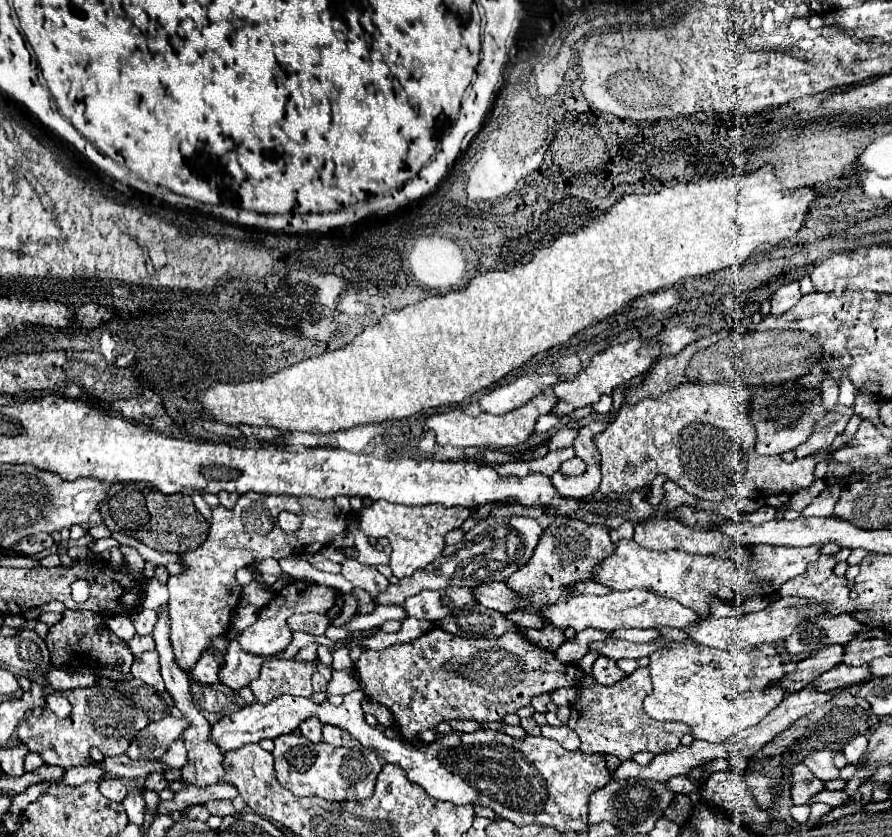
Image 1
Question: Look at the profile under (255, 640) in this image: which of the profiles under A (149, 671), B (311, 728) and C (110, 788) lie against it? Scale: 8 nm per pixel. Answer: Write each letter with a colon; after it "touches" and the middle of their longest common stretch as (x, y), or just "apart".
A: apart
B: apart
C: apart

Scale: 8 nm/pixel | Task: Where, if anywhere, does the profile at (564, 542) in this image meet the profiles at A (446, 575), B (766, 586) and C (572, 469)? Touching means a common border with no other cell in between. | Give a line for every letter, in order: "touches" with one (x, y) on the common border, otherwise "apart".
A: touches (528, 559)
B: touches (602, 561)
C: apart

